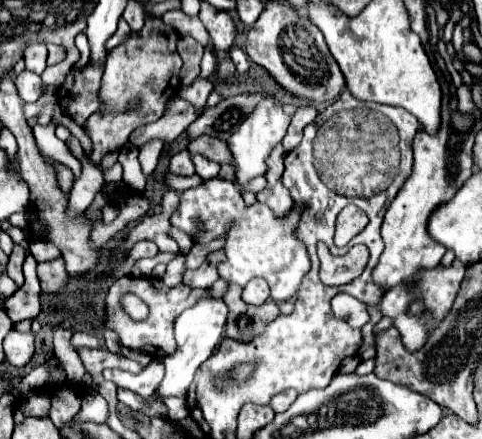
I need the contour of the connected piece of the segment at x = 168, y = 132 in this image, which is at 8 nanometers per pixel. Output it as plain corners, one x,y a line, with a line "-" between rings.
174,97
174,99
170,99
166,103
166,111
158,121
154,121
150,125
144,125
144,127
138,127
138,129
132,131
130,143
134,147
142,147
152,139
172,143
182,131
186,131
186,127
196,117
198,117
198,111
190,103
182,101
180,97

